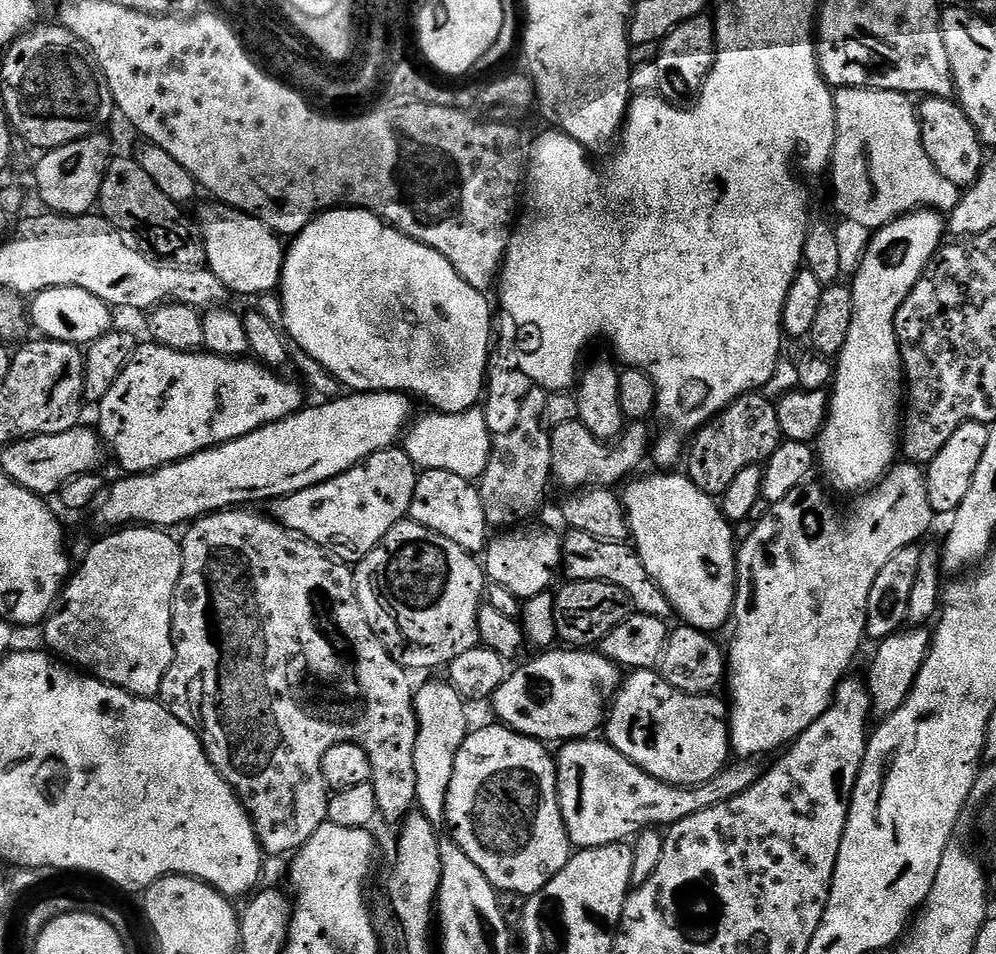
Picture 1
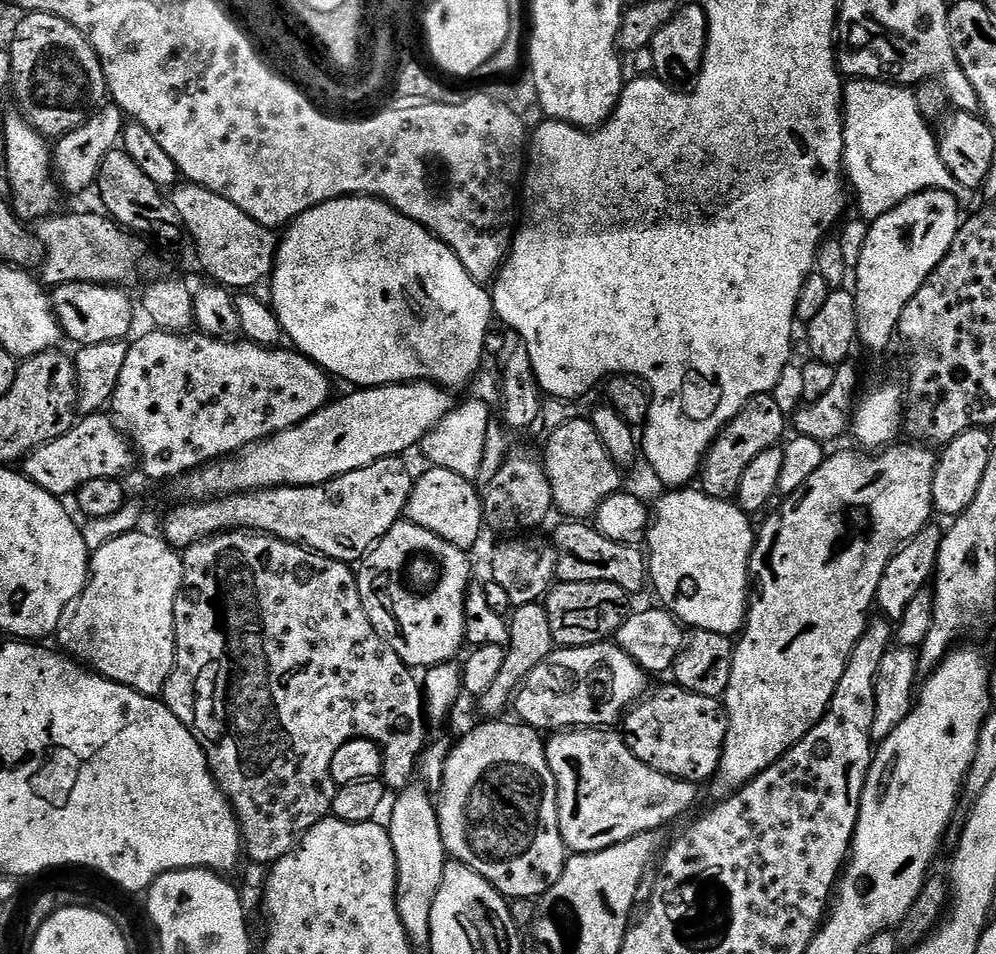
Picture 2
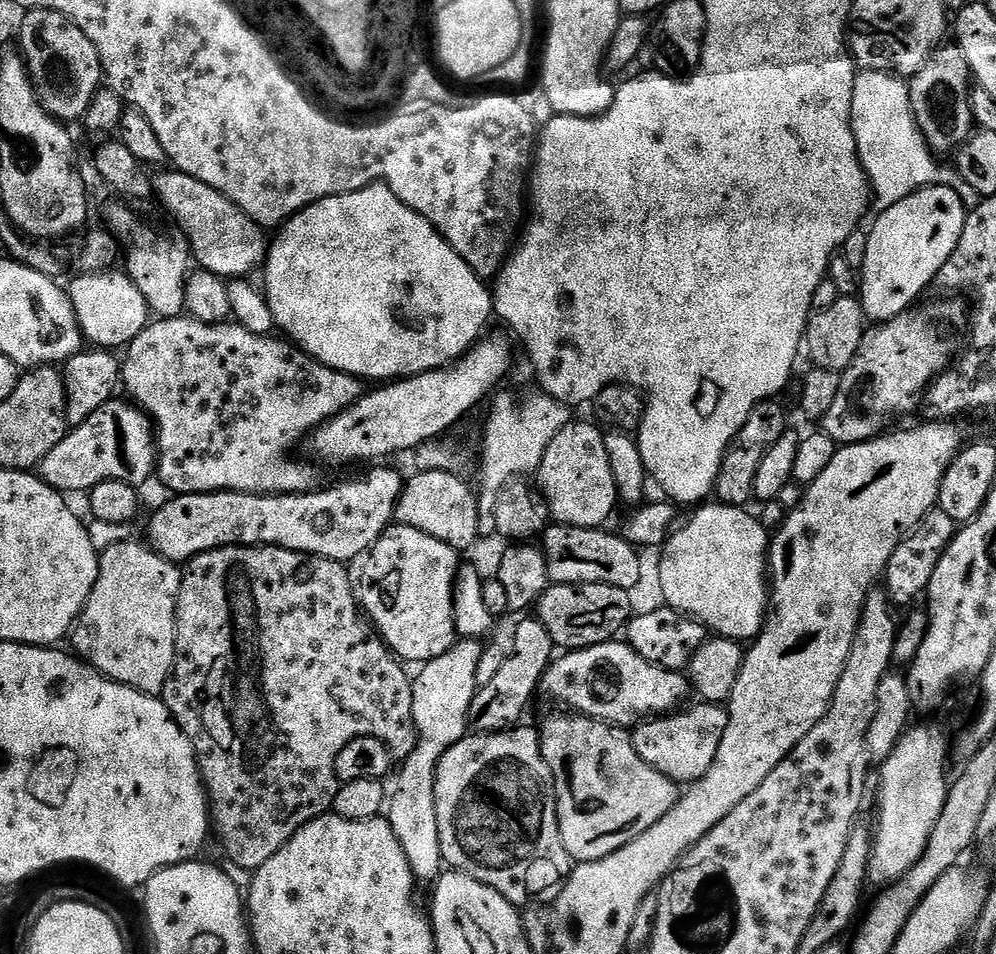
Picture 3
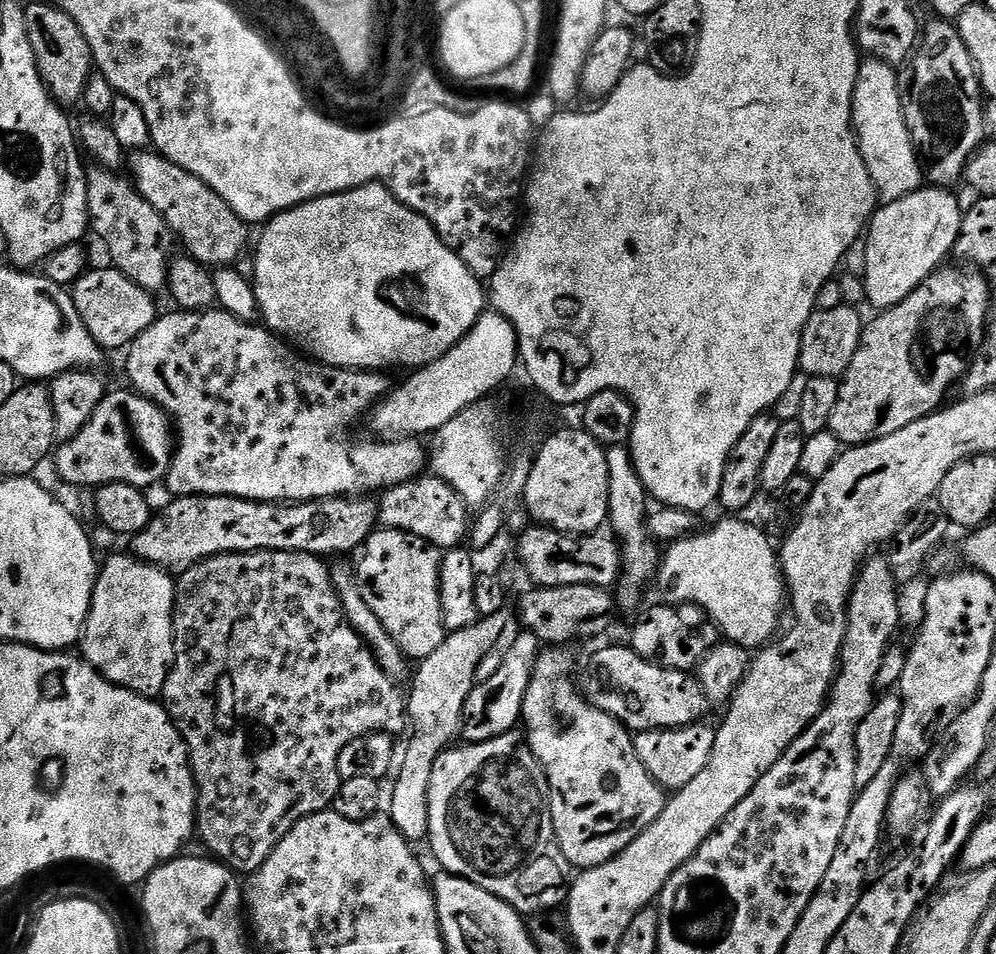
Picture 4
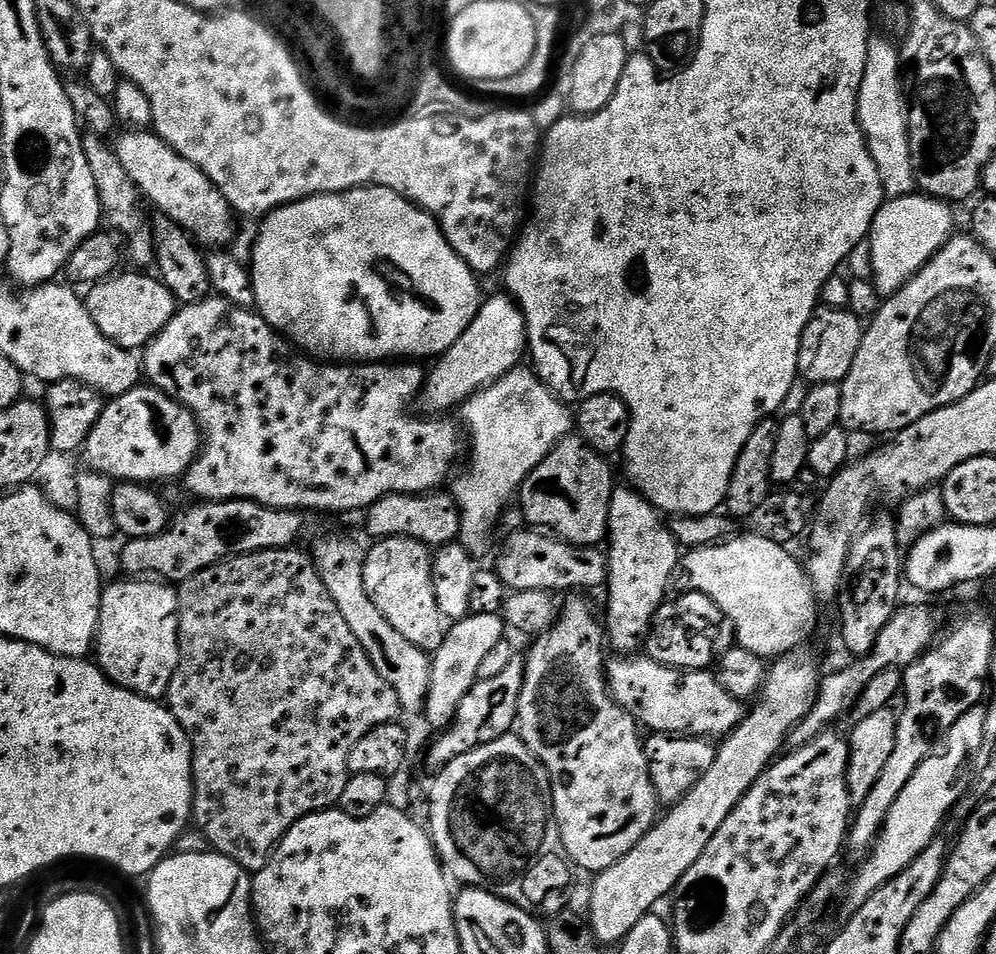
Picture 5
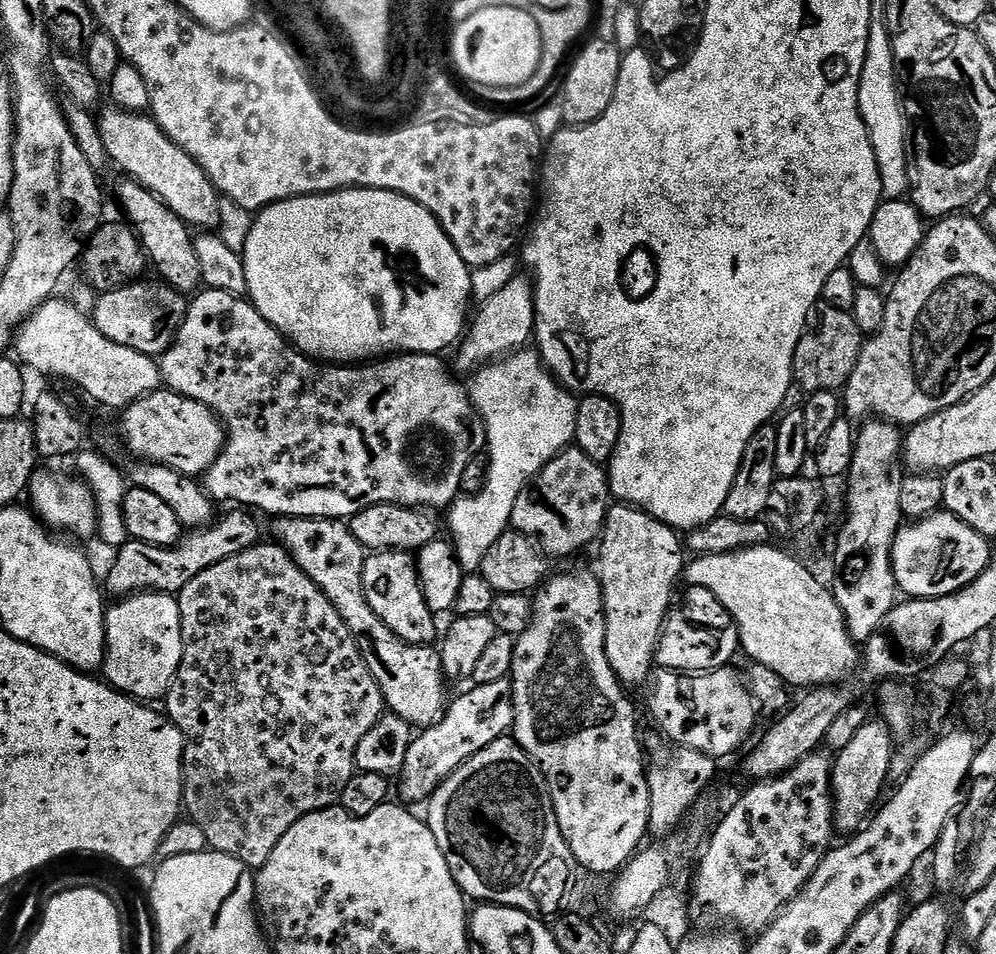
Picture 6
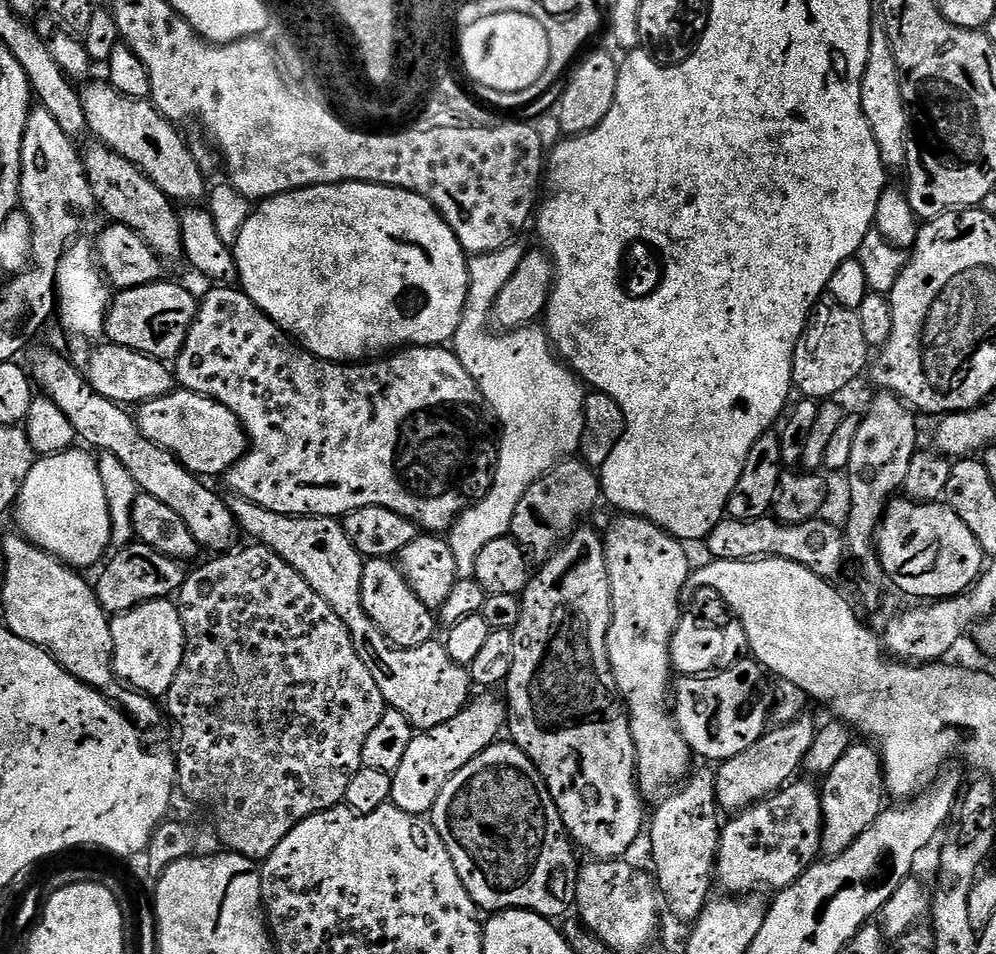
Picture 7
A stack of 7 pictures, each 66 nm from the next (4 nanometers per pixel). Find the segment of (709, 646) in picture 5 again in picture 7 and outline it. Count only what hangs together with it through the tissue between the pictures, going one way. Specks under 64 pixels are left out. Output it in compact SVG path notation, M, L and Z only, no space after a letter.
M696 594L692 605L687 605L686 611L681 615L680 621L672 635L672 667L683 670L688 674L711 674L722 672L725 668L736 664L745 655L748 639L744 633L744 627L734 613L728 611L728 605L723 603L715 594Z

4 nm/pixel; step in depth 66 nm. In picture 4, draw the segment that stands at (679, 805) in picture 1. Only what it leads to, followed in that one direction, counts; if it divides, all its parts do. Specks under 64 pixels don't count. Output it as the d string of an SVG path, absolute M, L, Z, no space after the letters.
M544 650L536 659L524 699L522 728L532 753L539 758L544 773L548 775L548 787L556 799L552 821L562 854L571 862L573 869L583 870L602 866L626 850L626 846L630 846L630 842L634 842L634 838L638 838L638 834L642 834L642 830L646 830L646 826L650 826L650 822L662 814L666 792L646 770L646 766L642 766L633 733L601 708L592 707L579 687L573 681L572 684L568 681L572 660L564 652L567 651Z

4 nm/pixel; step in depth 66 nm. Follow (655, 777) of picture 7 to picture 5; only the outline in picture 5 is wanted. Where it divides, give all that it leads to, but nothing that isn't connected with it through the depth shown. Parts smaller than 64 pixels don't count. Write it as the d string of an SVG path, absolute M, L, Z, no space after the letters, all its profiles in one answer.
M631 486L613 487L610 498L610 514L608 515L608 534L606 537L606 555L608 558L608 579L606 581L606 593L608 592L608 624L606 620L606 640L611 651L616 654L632 654L636 648L648 639L648 632L652 629L652 620L660 605L665 603L664 591L668 583L673 583L677 575L682 559L682 549L672 537L671 527L663 524L661 513L648 501L645 496L640 495Z

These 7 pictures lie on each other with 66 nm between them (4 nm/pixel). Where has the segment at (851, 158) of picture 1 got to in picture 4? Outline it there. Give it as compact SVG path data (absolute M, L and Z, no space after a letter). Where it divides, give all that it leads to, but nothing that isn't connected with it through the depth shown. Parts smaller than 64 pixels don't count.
M865 59L860 65L852 99L856 144L866 162L866 170L870 170L877 197L884 202L909 196L922 187L920 157L916 154L912 135L904 121L902 87L896 81L896 72L897 69L885 60Z

